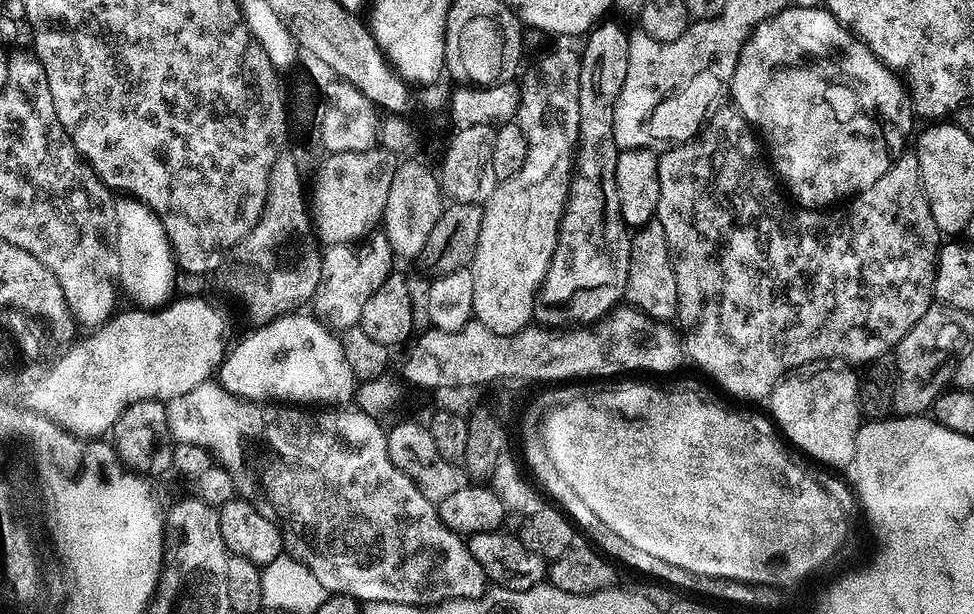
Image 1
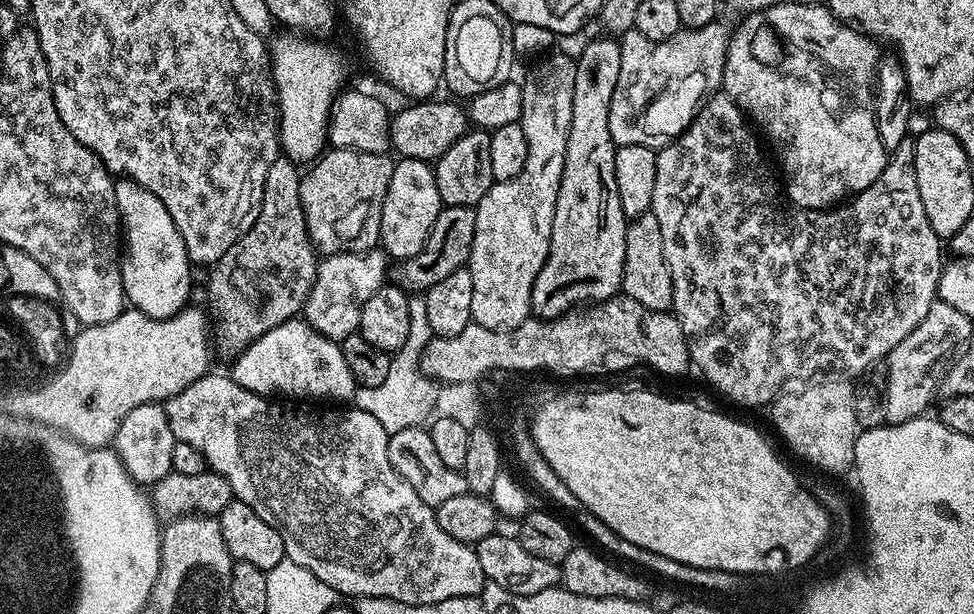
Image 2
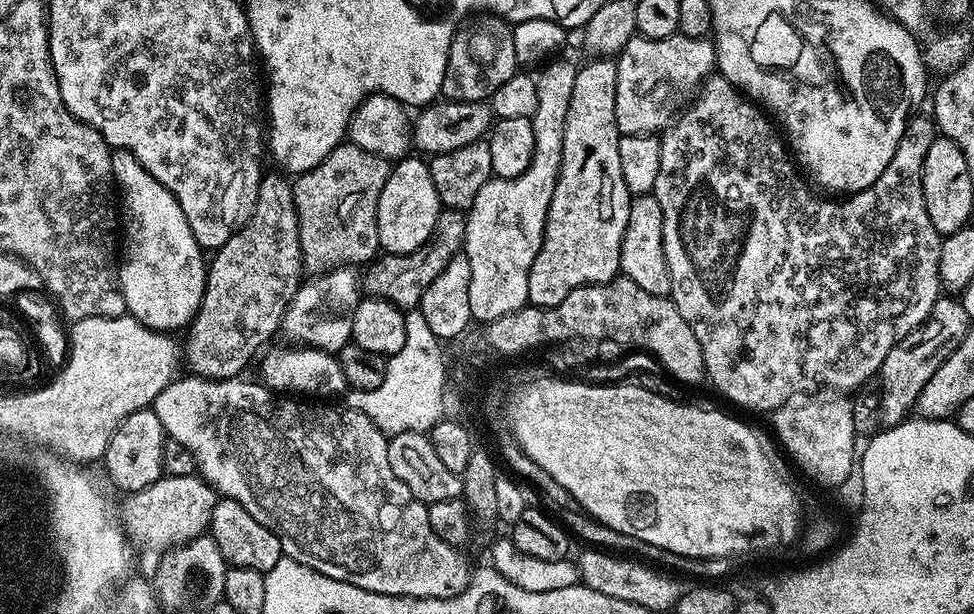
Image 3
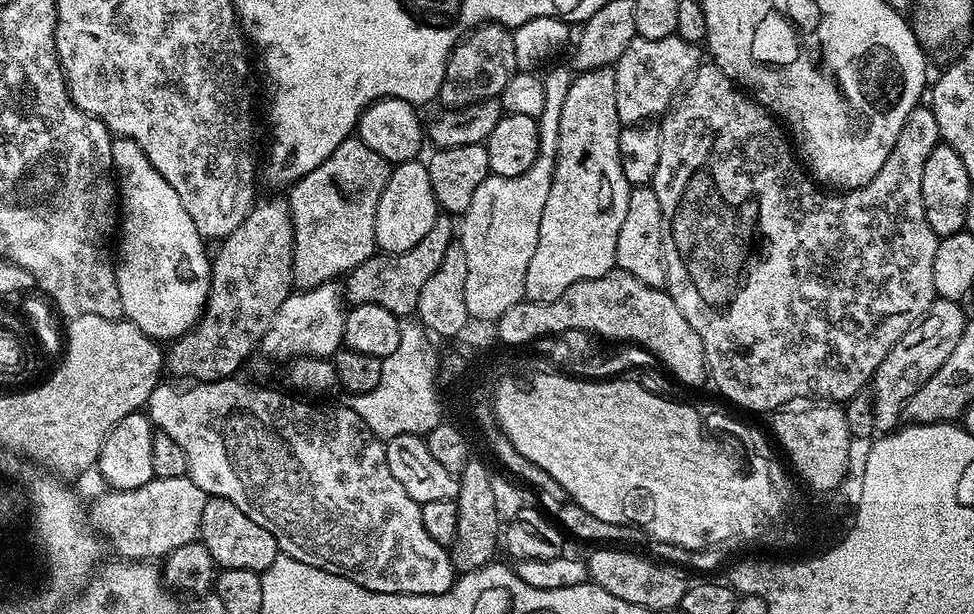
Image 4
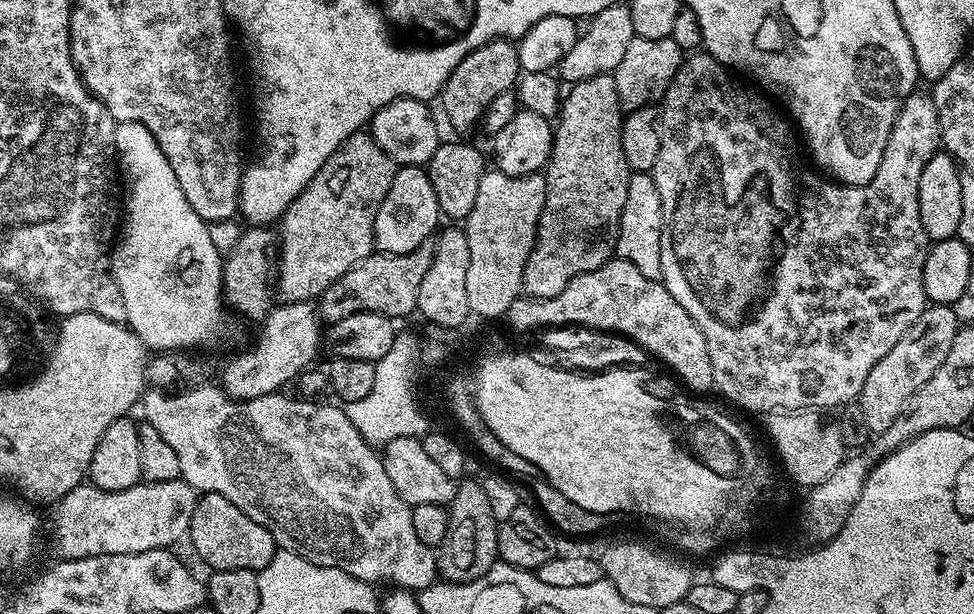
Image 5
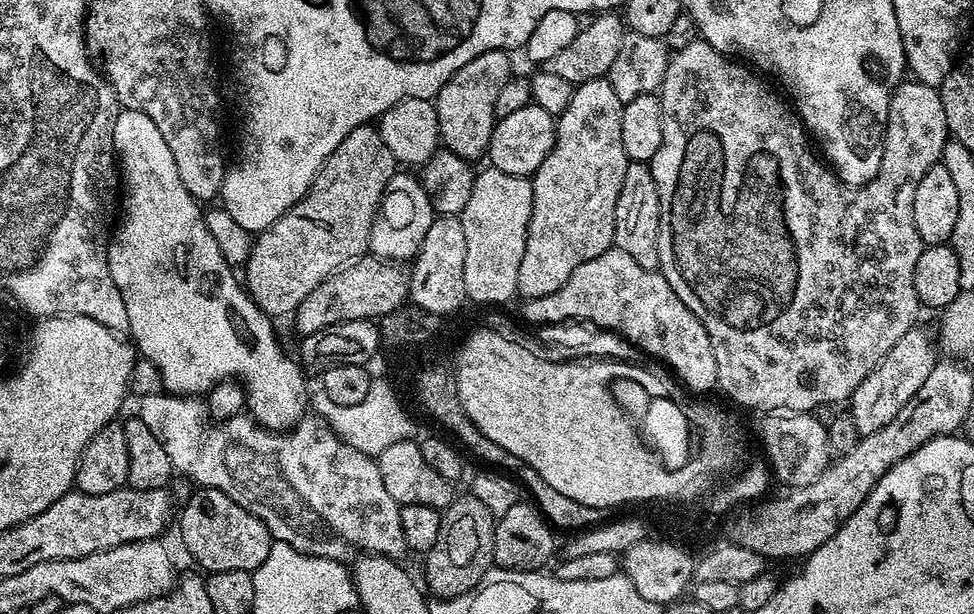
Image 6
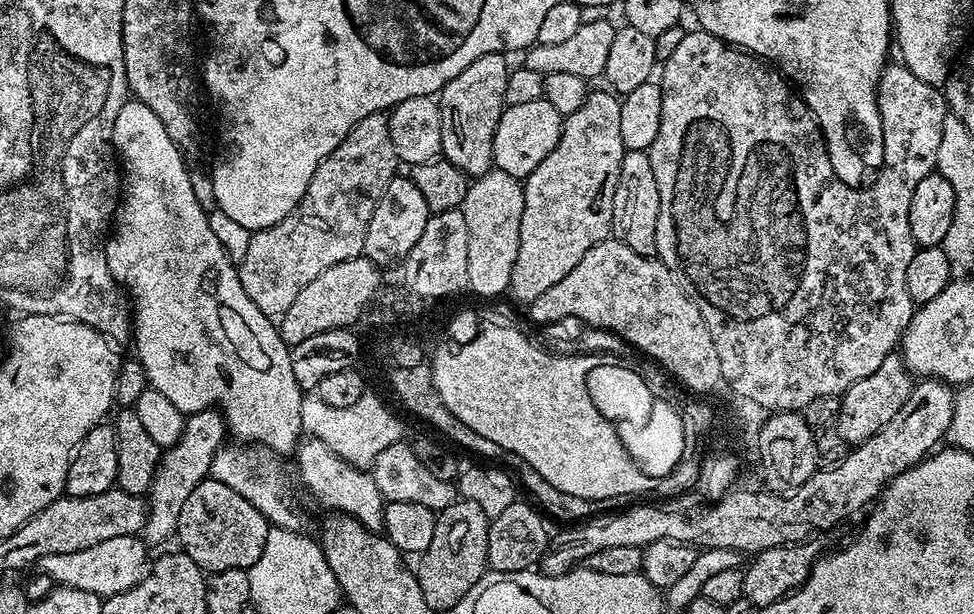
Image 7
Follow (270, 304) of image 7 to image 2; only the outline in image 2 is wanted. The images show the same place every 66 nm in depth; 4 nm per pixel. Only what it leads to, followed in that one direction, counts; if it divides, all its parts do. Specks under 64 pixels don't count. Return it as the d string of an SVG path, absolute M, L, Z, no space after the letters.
M332 148L325 151L311 165L309 172L305 171L300 178L300 197L302 198L302 210L306 218L306 226L308 233L312 239L313 246L316 247L317 253L331 254L334 252L367 252L369 248L375 248L380 243L380 215L382 214L382 202L386 198L386 190L390 186L390 174L392 173L392 165L394 163L391 155L383 152L363 152L362 150L354 150L353 148Z

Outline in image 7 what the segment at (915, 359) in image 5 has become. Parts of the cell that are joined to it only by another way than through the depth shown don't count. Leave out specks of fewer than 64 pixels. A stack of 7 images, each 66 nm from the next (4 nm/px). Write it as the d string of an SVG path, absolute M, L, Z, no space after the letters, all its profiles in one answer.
M896 354L887 356L882 362L882 366L878 366L878 370L874 370L874 374L862 378L862 382L854 382L854 386L850 386L844 391L844 395L839 401L839 404L841 403L840 417L836 420L836 428L840 431L841 438L848 443L848 446L857 446L874 434L878 434L894 418L894 414L898 414L898 410L902 410L913 387L913 377L905 368L903 359Z

